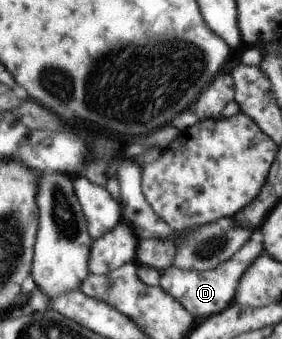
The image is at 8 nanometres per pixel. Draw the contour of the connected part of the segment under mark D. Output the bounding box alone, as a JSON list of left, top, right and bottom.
[159,239,264,322]

